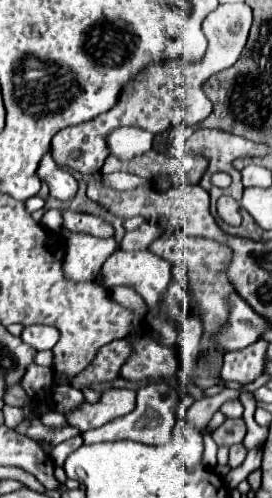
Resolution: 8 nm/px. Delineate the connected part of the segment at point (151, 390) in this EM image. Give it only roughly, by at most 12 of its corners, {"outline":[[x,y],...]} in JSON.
{"outline":[[163,382],[137,390],[137,408],[103,428],[83,432],[85,444],[171,440],[179,396]]}

